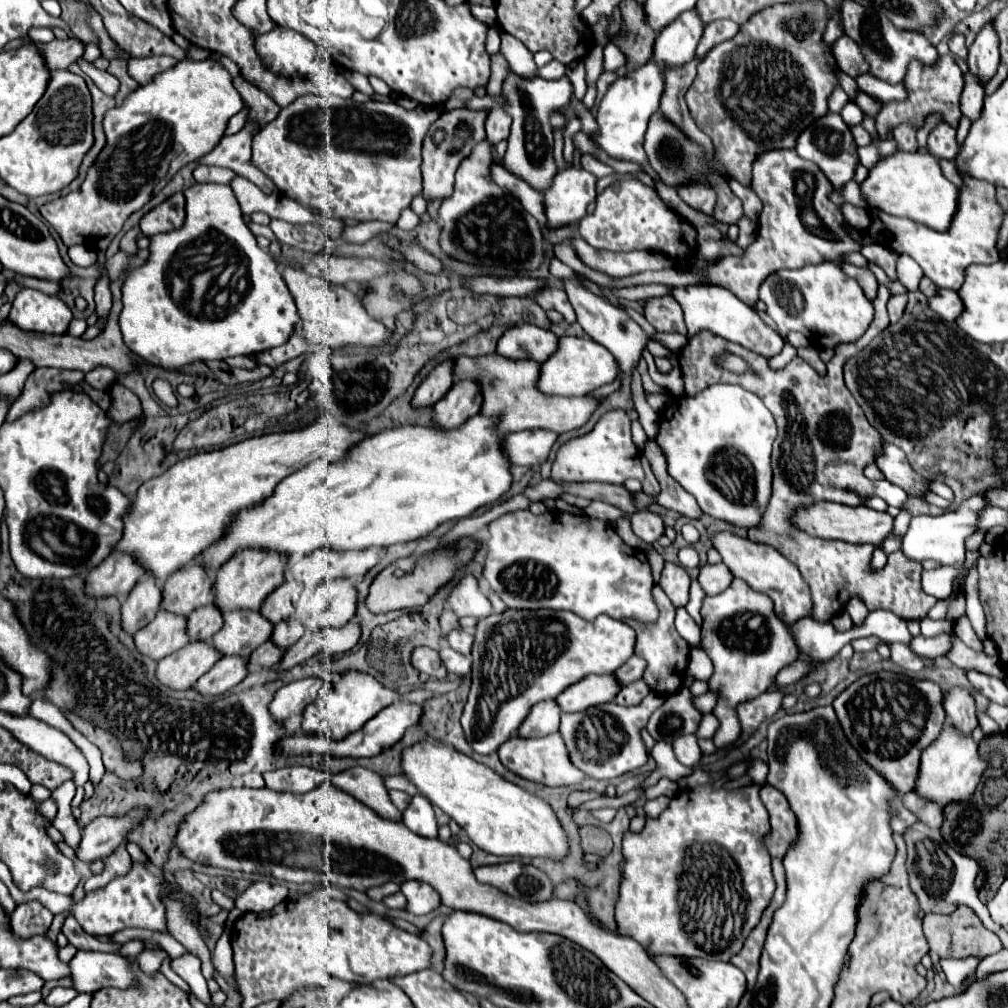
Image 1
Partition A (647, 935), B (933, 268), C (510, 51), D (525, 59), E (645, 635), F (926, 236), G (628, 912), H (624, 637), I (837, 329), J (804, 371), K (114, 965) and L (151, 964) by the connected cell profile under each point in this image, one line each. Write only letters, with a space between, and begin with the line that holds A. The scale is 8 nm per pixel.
A G
B F
C D
E
H
I
J
K
L

